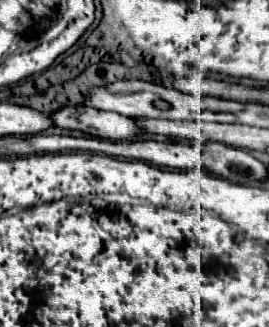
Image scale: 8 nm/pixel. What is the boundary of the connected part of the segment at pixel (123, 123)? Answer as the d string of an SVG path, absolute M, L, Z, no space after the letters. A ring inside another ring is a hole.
M66 106L62 110L52 112L50 118L56 128L78 130L84 134L110 138L110 140L128 140L140 132L132 118L86 106Z

